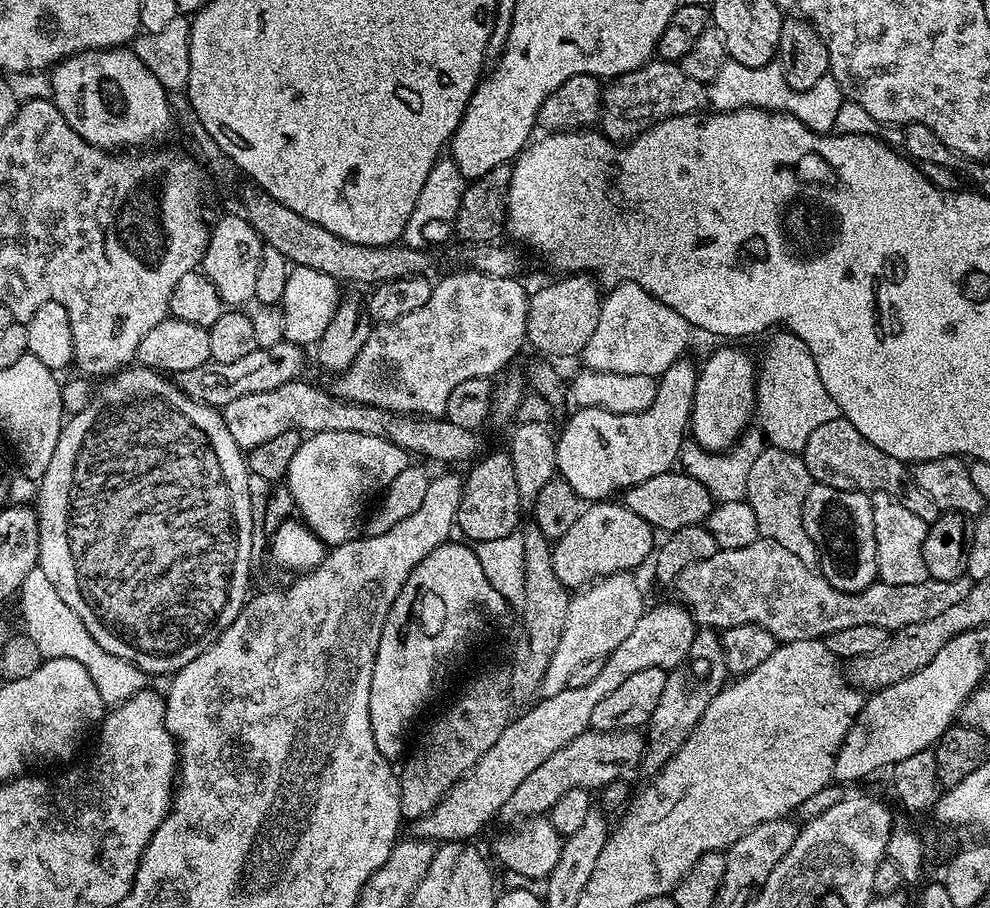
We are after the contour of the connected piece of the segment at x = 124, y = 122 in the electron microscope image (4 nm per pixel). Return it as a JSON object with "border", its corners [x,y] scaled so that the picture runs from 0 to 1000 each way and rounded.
{"border":[[[132,52],[92,53],[89,57],[80,57],[68,62],[52,76],[53,105],[51,107],[58,121],[71,134],[77,148],[97,163],[106,165],[137,165],[140,159],[149,159],[157,150],[166,150],[170,140],[175,140],[176,124],[170,116],[170,98],[143,73]]]}

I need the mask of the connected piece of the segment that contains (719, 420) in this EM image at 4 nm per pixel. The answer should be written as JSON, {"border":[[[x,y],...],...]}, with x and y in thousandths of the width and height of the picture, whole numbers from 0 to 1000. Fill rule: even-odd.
{"border":[[[727,383],[705,405],[697,480],[713,498],[734,498],[761,466],[766,401],[747,383]]]}

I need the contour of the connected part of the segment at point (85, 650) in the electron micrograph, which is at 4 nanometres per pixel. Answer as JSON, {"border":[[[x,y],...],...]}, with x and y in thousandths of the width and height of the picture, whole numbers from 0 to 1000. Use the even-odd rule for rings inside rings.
{"border":[[[34,624],[30,632],[26,633],[22,641],[18,660],[20,659],[20,672],[24,676],[23,695],[30,703],[34,703],[41,724],[44,727],[55,725],[75,725],[75,729],[83,729],[87,733],[87,742],[95,747],[95,756],[99,756],[99,764],[106,778],[116,778],[135,769],[135,764],[146,761],[151,757],[152,749],[146,737],[133,731],[132,727],[121,727],[114,719],[103,716],[99,707],[87,694],[83,681],[59,659],[59,650],[51,645],[51,637],[40,624]]]}

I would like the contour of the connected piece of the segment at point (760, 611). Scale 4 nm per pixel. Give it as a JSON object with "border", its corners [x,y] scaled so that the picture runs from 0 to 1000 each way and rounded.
{"border":[[[769,593],[758,597],[758,601],[749,601],[745,606],[724,606],[717,615],[713,615],[713,619],[701,619],[701,623],[689,628],[689,632],[683,638],[681,651],[688,656],[684,657],[689,662],[691,669],[699,675],[699,681],[704,688],[710,689],[712,693],[730,694],[740,692],[746,687],[765,687],[770,689],[786,707],[795,707],[798,705],[826,705],[842,698],[842,694],[856,694],[859,689],[891,689],[900,698],[906,696],[908,692],[919,689],[923,685],[935,685],[935,681],[943,681],[946,676],[953,676],[958,669],[972,663],[972,659],[976,659],[976,654],[980,654],[982,645],[983,640],[979,639],[977,633],[972,633],[963,639],[942,639],[938,637],[935,641],[923,641],[923,645],[899,645],[898,643],[886,641],[870,652],[852,652],[842,645],[838,645],[838,641],[834,641],[834,637],[829,634],[824,626],[810,623],[810,619],[806,619],[806,615],[802,615],[802,610],[798,610],[798,606],[794,606],[791,601],[786,601],[786,597]]]}

